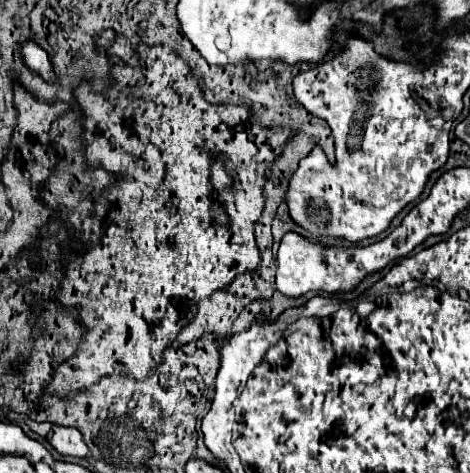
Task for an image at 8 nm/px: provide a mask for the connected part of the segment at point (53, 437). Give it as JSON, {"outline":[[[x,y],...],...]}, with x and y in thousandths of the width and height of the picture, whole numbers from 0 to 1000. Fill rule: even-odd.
{"outline":[[[36,877],[36,882],[45,882],[62,899],[66,911],[96,924],[109,937],[109,945],[121,949],[130,962],[181,966],[189,958],[172,911],[164,911],[160,903],[134,903],[134,899],[121,899],[121,894],[113,894],[113,899],[109,894],[79,894],[79,890],[66,890],[53,877]]]}

